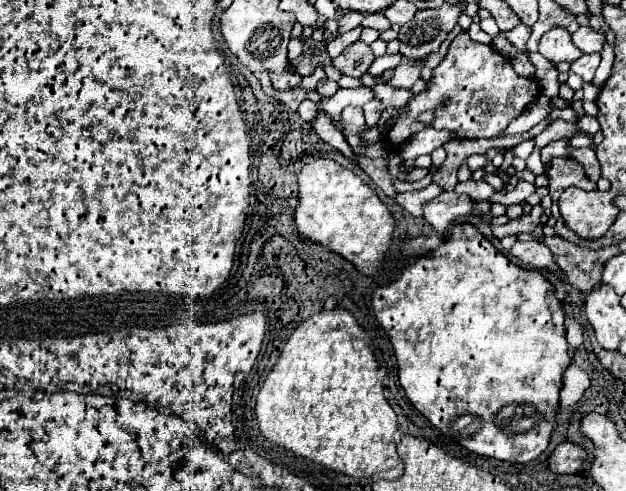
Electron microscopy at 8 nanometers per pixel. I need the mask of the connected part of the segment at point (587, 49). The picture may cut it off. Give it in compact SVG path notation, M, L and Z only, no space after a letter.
M581 26L575 34L571 34L571 40L581 52L591 54L591 52L601 52L603 42L605 42L605 34L603 32L595 32L589 26Z

